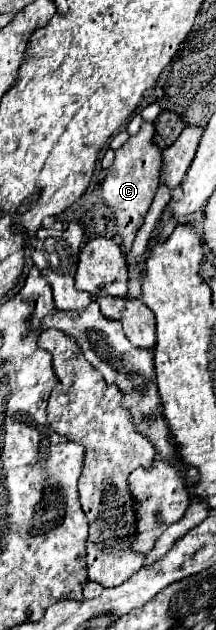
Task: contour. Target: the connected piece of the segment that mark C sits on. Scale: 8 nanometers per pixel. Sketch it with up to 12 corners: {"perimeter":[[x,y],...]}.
{"perimeter":[[153,123],[115,151],[101,185],[131,249],[159,185]]}

